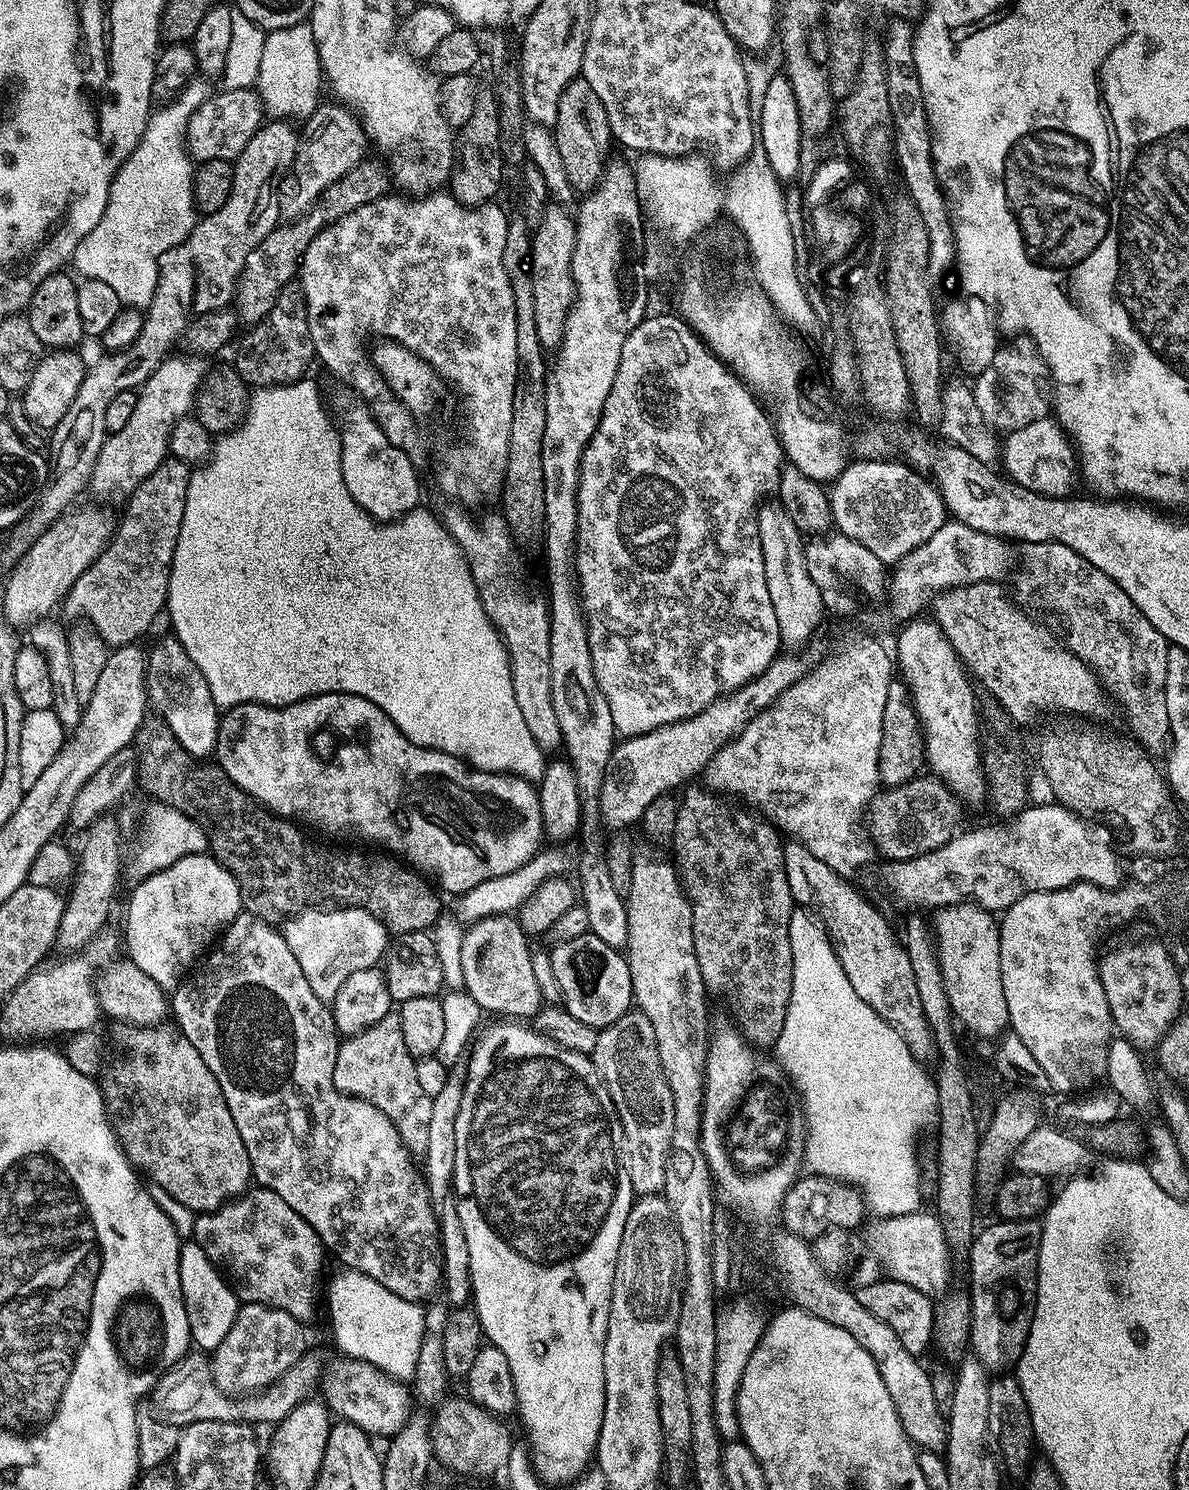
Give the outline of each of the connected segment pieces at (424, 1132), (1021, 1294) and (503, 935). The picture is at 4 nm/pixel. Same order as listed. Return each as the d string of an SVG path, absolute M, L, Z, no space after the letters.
M399 1011L389 1012L382 1022L374 1022L374 1026L345 1039L337 1047L334 1086L345 1096L356 1096L380 1110L396 1127L400 1141L409 1153L422 1154L426 1151L432 1097L418 1083L416 1060L410 1050L406 1050L406 1038L402 1038Z
M1000 1220L975 1233L967 1249L972 1274L973 1355L989 1370L1012 1370L1019 1362L1030 1334L1036 1309L1038 1254L1042 1246L1043 1223L1034 1220Z
M515 915L491 916L476 921L467 927L468 933L460 940L460 976L464 979L463 991L480 1007L481 1013L497 1012L500 1018L535 1018L545 1007L546 1001L538 981L534 978L534 970L530 963L530 936L524 932L519 919Z

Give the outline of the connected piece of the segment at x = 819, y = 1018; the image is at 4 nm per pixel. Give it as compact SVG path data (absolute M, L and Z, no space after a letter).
M804 910L793 911L790 922L790 950L792 951L792 989L790 990L790 1002L786 1010L786 1022L782 1026L782 1034L775 1042L774 1056L785 1075L796 1086L796 1091L800 1093L800 1099L804 1105L804 1121L808 1123L808 1138L806 1140L806 1150L804 1151L805 1165L815 1175L829 1176L835 1180L842 1180L845 1184L853 1184L864 1193L865 1203L869 1209L872 1208L880 1215L880 1218L890 1216L905 1216L908 1212L917 1211L920 1204L920 1166L916 1162L916 1135L923 1128L928 1119L933 1119L937 1111L936 1106L936 1081L930 1075L921 1061L910 1054L910 1046L898 1038L898 1030L894 1030L862 998L858 998L858 993L854 986L850 986L850 978L846 978L846 970L842 970L842 962L838 962L836 952L832 948L832 942L828 938L828 933L815 919L812 920L804 913Z

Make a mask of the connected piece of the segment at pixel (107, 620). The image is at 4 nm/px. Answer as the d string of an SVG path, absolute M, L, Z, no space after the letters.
M165 458L158 466L158 470L154 470L154 474L150 474L150 478L146 478L128 497L123 505L124 517L120 520L120 525L115 525L114 531L109 535L107 544L98 554L96 561L84 571L80 577L70 586L67 596L62 601L63 611L68 611L72 616L85 616L87 623L95 628L97 635L104 640L109 649L121 648L123 644L135 644L152 628L152 623L165 611L168 603L168 587L170 586L170 574L172 573L172 559L174 558L174 550L178 546L178 534L182 530L182 514L186 514L186 490L188 489L188 478L190 475L189 465L183 464L182 461L175 458Z

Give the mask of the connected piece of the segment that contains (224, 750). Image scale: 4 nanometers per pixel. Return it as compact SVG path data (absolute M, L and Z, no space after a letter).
M318 694L285 708L271 708L265 704L239 704L229 708L220 717L214 760L234 786L238 786L248 797L255 800L259 807L271 812L273 816L291 820L305 829L320 827L328 836L357 836L368 843L365 845L375 846L393 857L403 858L421 876L434 882L441 893L463 894L474 890L474 886L490 878L498 878L502 874L518 870L518 866L529 864L535 858L545 839L540 793L529 781L523 780L521 776L502 772L483 772L480 768L465 764L457 756L433 748L420 748L410 742L410 738L406 738L406 734L402 734L398 726L394 726L394 722L390 722L390 718L381 708L358 694Z

